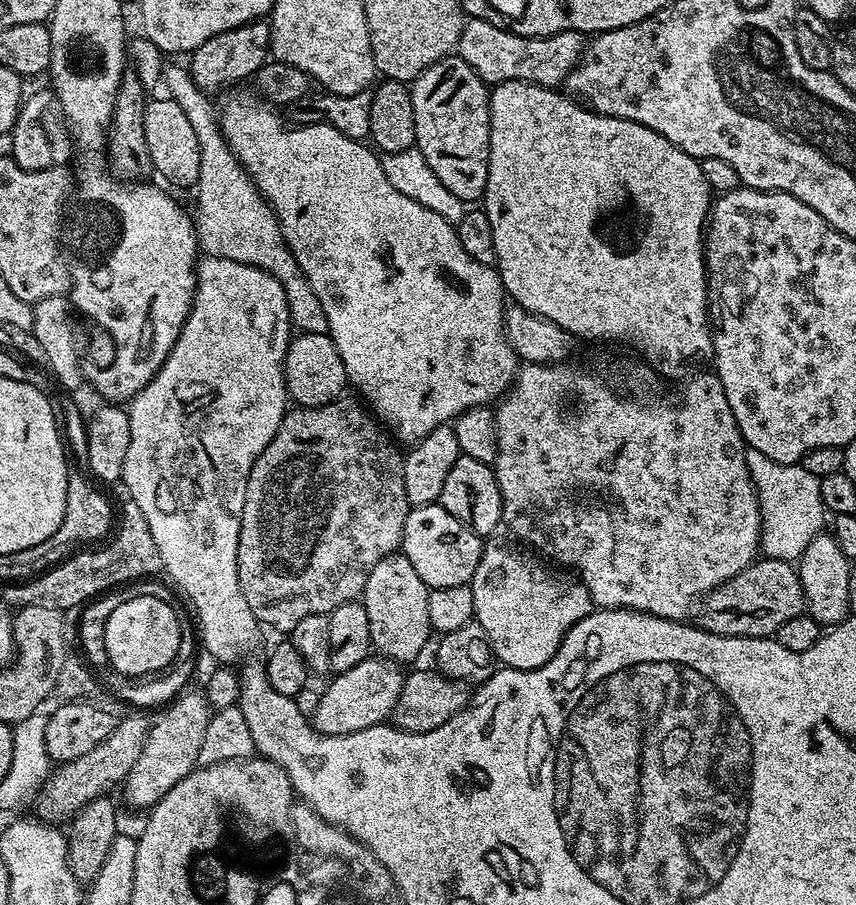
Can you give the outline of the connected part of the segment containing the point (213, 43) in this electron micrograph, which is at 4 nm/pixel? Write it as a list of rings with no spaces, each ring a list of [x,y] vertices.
[[[267,19],[252,20],[249,24],[243,24],[237,28],[226,30],[222,34],[214,34],[202,46],[198,46],[191,53],[190,71],[192,81],[203,92],[215,94],[219,88],[231,89],[239,80],[251,81],[263,64],[269,63],[270,49],[272,46],[272,25]]]

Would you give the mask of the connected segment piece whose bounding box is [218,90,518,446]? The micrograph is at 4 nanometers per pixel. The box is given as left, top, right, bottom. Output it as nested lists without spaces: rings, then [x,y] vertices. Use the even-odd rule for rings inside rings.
[[[240,90],[229,91],[225,95],[229,96],[225,98],[224,105],[219,105],[218,108],[222,134],[226,138],[230,150],[239,158],[240,165],[248,172],[248,177],[264,196],[264,201],[275,212],[286,246],[294,254],[300,272],[306,274],[306,282],[310,282],[310,290],[314,290],[314,294],[318,294],[318,302],[322,302],[322,310],[326,310],[328,335],[332,337],[334,346],[342,358],[348,375],[348,384],[361,392],[359,395],[373,417],[401,445],[411,446],[422,438],[426,438],[426,434],[430,434],[430,430],[434,430],[440,424],[455,421],[456,417],[463,414],[468,408],[488,406],[499,401],[511,388],[512,381],[516,378],[518,357],[504,332],[506,293],[500,281],[500,274],[495,267],[491,264],[477,262],[475,258],[470,258],[470,254],[466,254],[456,233],[455,223],[447,221],[441,214],[419,205],[413,198],[408,198],[401,191],[396,190],[390,184],[386,171],[383,170],[381,157],[367,143],[343,136],[338,130],[334,130],[334,126],[326,126],[323,122],[284,128],[285,121],[282,116],[282,121],[280,121],[280,116],[276,113],[279,111],[267,100],[251,91],[249,91],[250,93],[236,91]]]

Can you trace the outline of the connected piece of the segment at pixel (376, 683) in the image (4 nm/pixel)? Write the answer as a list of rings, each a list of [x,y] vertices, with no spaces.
[[[369,658],[358,662],[354,670],[333,675],[332,685],[320,692],[320,704],[310,718],[312,727],[323,736],[337,736],[385,723],[398,702],[398,694],[402,694],[405,673],[400,668],[399,663],[390,660]]]

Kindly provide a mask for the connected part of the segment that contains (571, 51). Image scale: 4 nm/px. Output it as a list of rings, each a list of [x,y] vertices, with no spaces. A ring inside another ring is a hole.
[[[468,20],[460,35],[458,54],[476,71],[478,78],[482,78],[489,86],[517,80],[556,90],[576,69],[585,47],[586,36],[583,32],[519,36],[516,31],[508,28],[490,26],[481,20]]]

